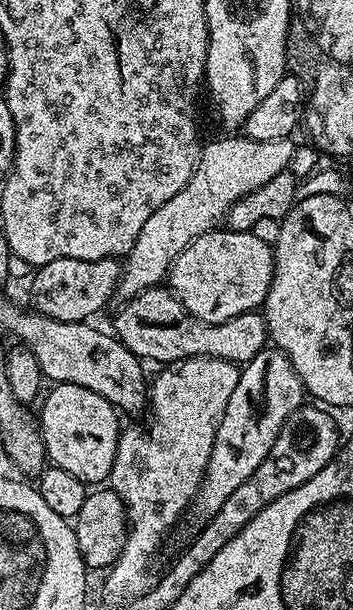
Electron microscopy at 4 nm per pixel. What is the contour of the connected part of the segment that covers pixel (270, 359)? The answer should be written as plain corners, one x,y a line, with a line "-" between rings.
267,349
256,353
250,363
239,370
236,389
228,397
228,409
216,429
216,441
212,447
212,457
206,466
200,489
190,502
188,511
198,525
206,524
209,519
220,513
220,505
260,469
268,457
276,437
288,417
297,407
303,406
304,388
292,361
284,352

